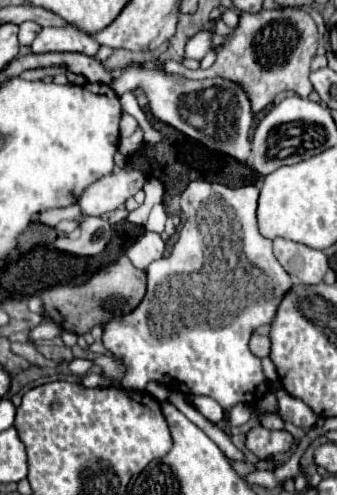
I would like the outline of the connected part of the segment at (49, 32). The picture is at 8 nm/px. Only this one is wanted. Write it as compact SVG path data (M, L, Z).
M63 25L63 27L43 27L35 41L31 43L33 53L49 53L49 51L59 51L59 53L83 53L87 57L95 57L99 51L99 43L95 37L79 31L73 25Z

